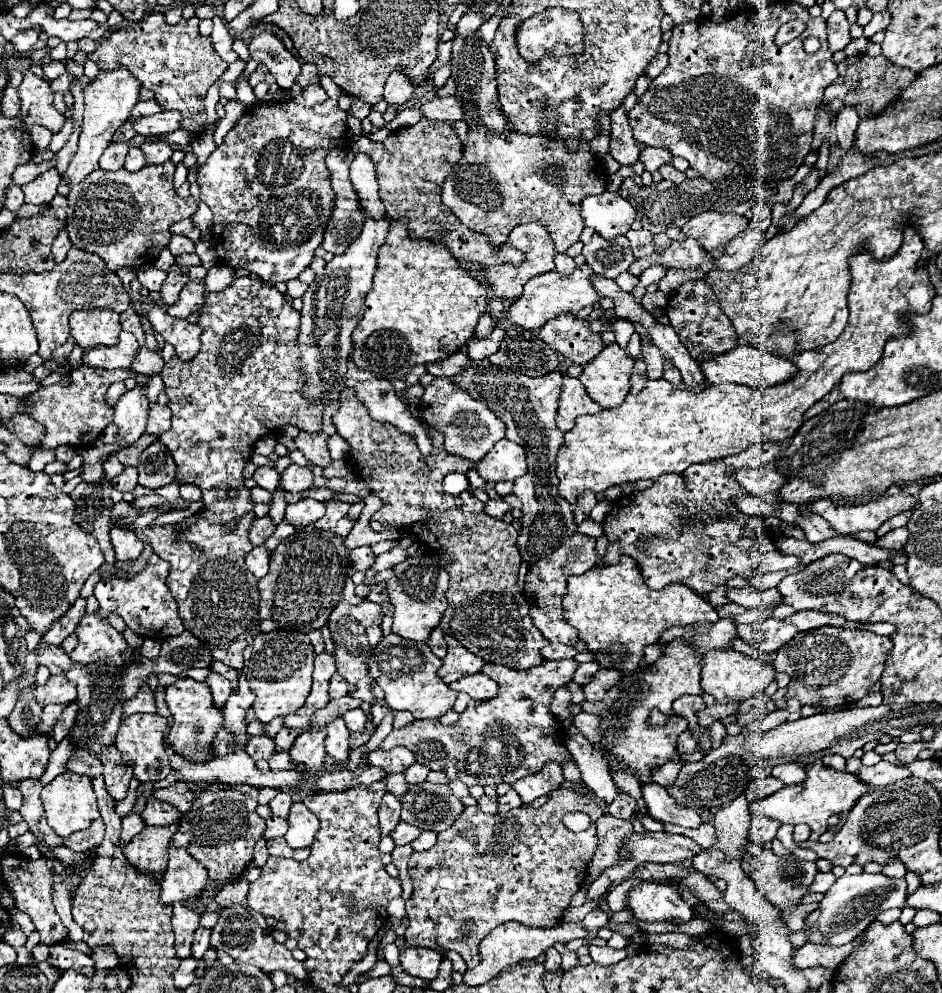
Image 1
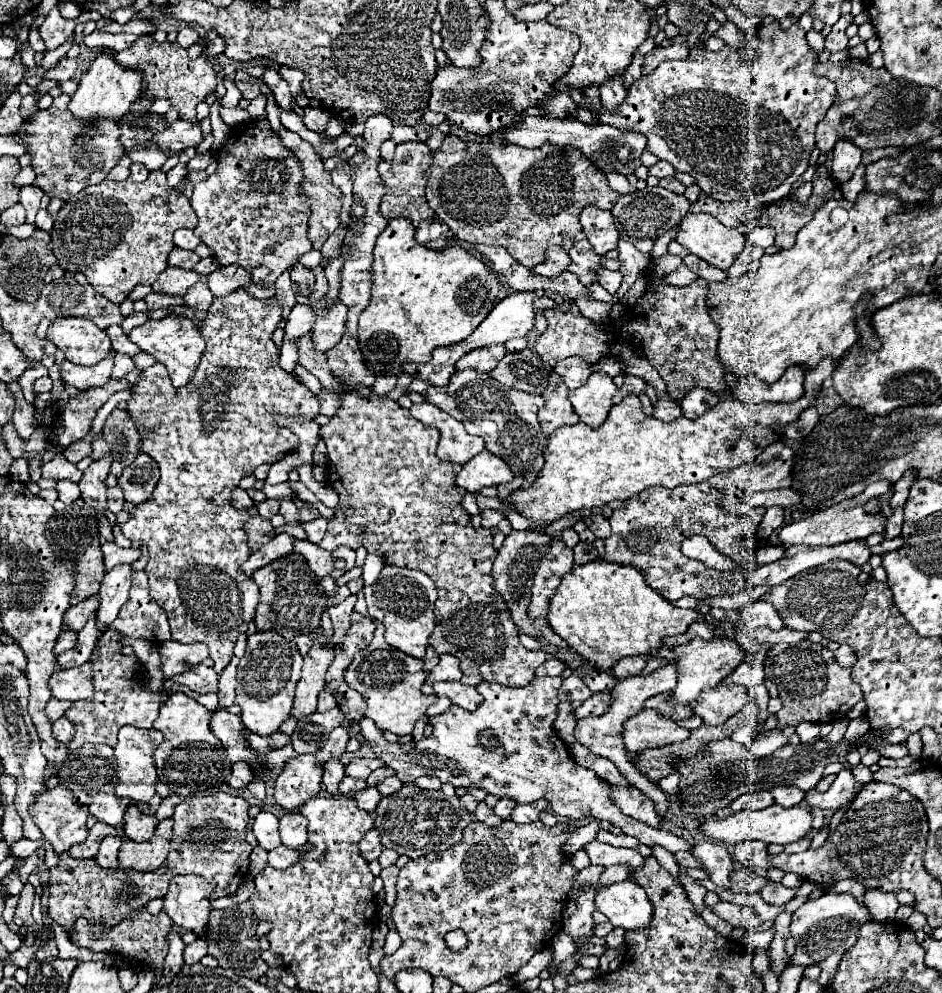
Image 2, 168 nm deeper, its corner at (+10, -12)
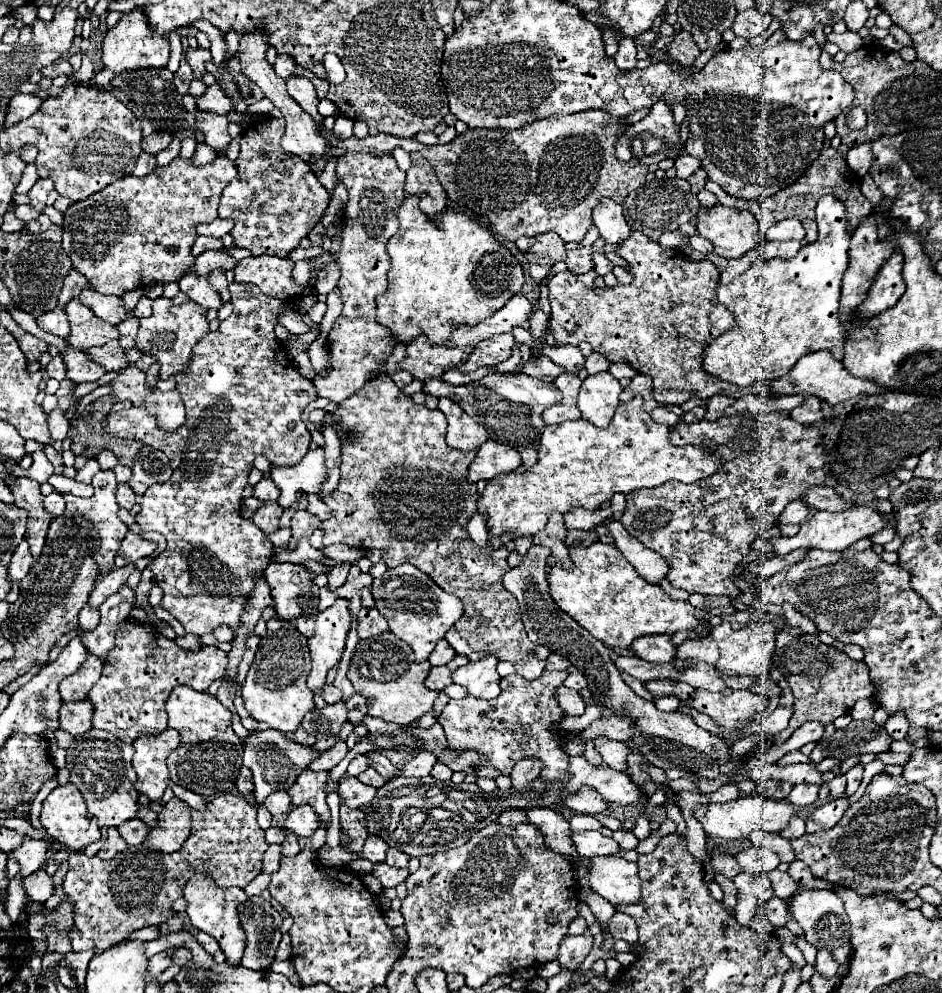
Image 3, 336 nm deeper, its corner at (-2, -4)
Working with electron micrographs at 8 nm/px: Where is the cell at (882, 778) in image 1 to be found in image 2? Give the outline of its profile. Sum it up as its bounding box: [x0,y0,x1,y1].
[805,768,859,812]

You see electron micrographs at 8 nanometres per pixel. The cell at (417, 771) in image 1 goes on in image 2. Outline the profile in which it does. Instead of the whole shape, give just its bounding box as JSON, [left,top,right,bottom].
[377,776,403,796]

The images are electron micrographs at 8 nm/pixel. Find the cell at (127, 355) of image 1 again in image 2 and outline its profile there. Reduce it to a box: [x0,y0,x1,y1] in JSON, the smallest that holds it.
[61,350,115,390]

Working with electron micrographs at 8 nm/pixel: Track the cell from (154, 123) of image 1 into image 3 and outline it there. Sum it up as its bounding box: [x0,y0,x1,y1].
[197,112,231,152]

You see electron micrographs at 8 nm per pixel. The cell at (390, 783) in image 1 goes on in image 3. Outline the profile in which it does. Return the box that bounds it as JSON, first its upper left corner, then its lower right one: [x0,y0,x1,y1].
[339,778,377,808]

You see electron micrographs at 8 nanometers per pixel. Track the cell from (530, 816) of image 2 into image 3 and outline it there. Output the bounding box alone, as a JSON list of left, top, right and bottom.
[527,808,579,862]

